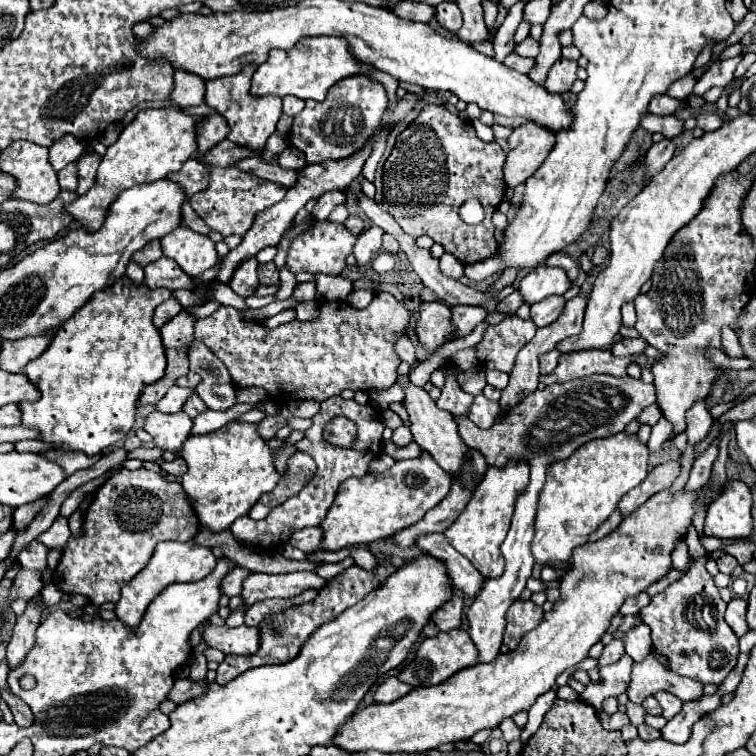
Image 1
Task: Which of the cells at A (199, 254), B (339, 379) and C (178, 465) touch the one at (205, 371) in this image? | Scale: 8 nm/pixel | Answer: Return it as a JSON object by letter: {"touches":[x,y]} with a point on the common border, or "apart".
{"A":"apart","B":{"touches":[219,360]},"C":"apart"}

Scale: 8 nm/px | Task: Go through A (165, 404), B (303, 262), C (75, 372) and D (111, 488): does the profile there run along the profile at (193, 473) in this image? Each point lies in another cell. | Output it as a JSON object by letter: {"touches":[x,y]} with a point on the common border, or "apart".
{"A":"apart","B":"apart","C":"apart","D":{"touches":[196,514]}}

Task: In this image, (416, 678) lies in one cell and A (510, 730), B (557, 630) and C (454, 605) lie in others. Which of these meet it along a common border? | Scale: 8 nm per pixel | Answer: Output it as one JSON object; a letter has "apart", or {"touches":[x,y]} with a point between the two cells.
{"A":"apart","B":{"touches":[446,678]},"C":{"touches":[450,630]}}

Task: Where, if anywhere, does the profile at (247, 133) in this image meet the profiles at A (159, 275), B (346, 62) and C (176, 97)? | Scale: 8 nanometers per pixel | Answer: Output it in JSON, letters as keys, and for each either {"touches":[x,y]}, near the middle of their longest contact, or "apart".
{"A":"apart","B":{"touches":[261,95]},"C":{"touches":[205,91]}}

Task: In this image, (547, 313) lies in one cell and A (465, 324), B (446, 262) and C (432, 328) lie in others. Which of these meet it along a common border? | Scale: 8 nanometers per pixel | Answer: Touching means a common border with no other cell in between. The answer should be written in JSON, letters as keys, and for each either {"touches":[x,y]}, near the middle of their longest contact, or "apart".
{"A":"apart","B":"apart","C":"apart"}

